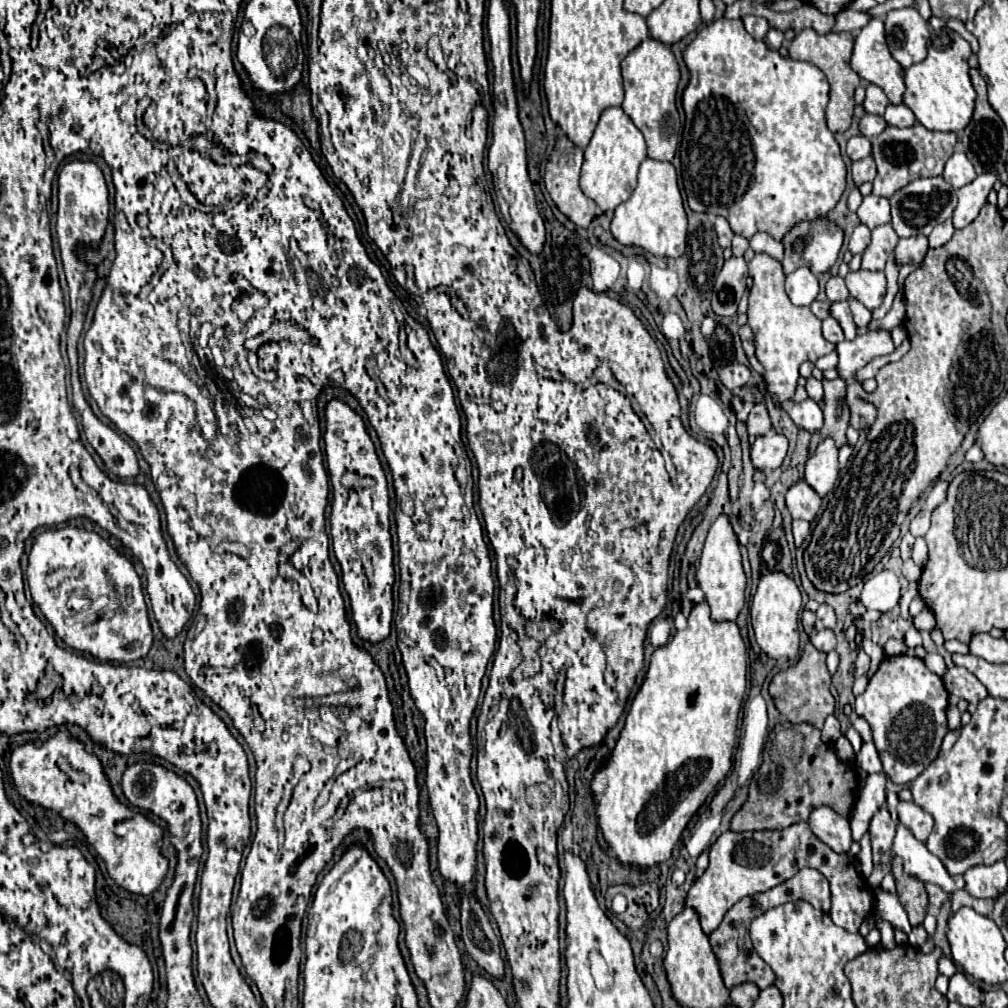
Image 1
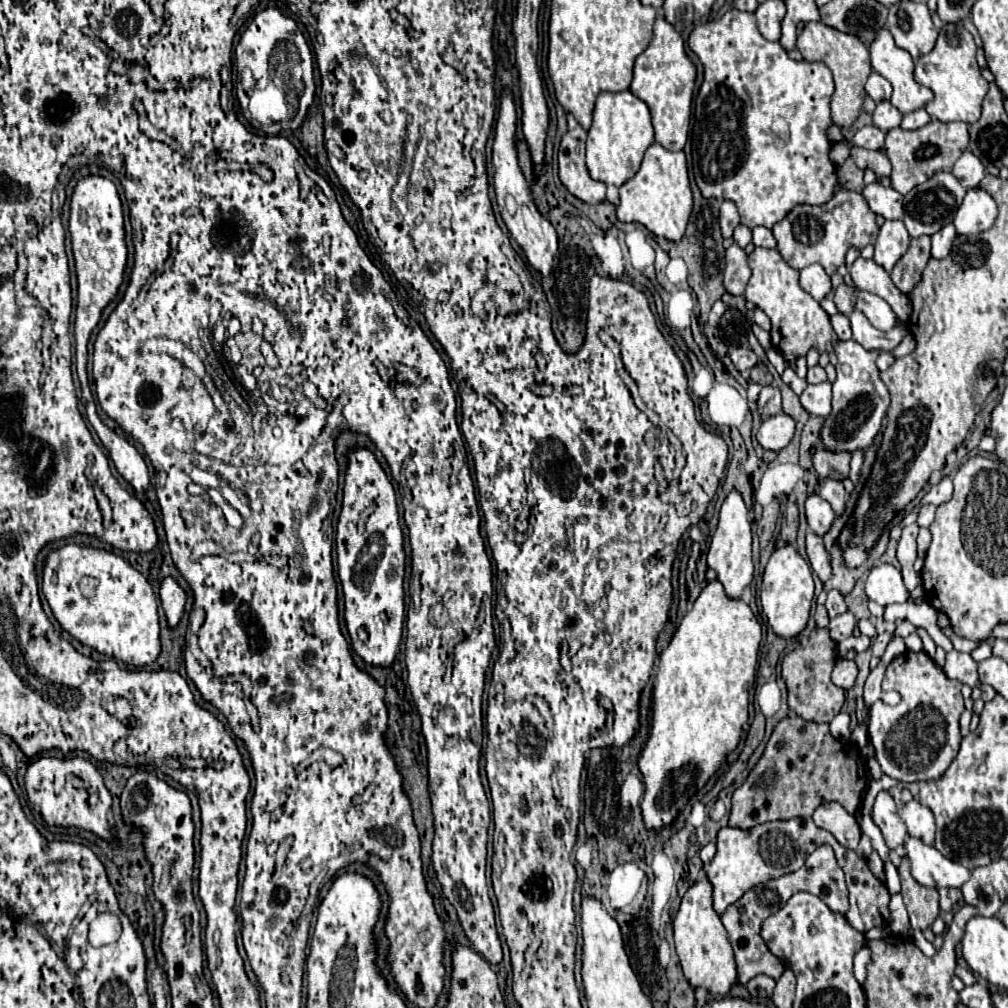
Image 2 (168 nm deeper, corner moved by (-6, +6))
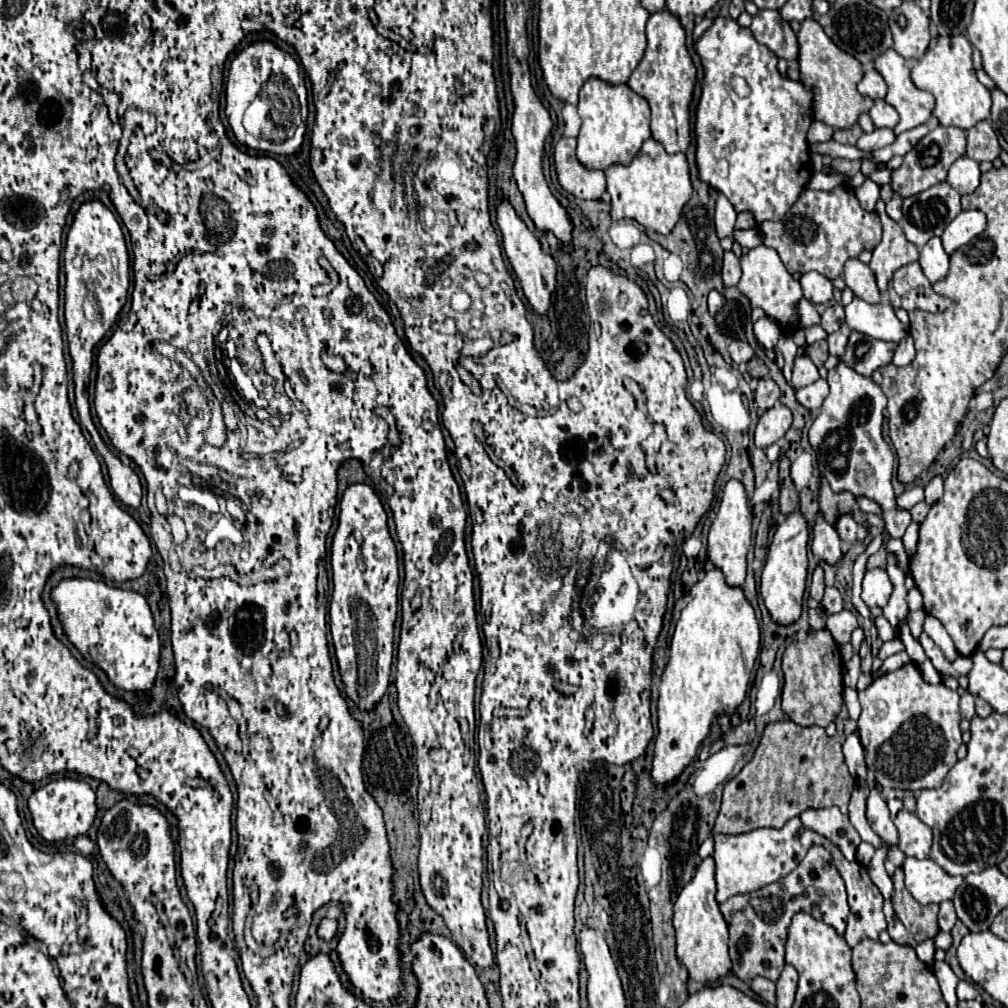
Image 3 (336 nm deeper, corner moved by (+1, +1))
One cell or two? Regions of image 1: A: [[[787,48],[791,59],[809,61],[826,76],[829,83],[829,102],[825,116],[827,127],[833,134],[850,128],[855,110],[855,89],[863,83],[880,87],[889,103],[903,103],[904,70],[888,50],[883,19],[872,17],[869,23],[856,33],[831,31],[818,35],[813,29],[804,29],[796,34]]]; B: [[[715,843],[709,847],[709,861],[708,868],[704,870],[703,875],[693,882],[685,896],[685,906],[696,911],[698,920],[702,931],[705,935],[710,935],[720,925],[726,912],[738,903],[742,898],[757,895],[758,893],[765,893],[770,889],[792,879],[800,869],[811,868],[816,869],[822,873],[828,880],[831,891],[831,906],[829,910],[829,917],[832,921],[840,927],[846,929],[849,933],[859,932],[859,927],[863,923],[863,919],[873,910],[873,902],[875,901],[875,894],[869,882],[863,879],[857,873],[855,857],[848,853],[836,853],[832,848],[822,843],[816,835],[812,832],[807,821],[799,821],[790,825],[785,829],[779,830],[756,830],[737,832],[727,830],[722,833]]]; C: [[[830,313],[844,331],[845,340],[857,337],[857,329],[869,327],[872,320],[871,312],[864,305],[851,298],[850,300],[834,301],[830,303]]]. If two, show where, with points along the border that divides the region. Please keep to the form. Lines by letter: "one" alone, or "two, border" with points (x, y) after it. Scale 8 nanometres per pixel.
A: two, border (854, 33), (849, 65), (864, 82)
B: one
C: two, border (849, 300), (848, 308), (853, 323), (857, 328)

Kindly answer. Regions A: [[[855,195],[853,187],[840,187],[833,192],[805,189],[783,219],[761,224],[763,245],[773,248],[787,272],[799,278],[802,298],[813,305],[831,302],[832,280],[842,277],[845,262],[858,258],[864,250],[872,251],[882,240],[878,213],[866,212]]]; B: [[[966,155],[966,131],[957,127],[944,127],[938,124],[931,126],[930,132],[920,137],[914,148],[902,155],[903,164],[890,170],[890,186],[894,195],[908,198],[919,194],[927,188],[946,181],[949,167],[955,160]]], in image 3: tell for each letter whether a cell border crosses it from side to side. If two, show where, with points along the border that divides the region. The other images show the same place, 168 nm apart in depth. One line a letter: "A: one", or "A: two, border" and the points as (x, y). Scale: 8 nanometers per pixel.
A: two, border (798, 277), (805, 271), (813, 270), (818, 271), (831, 281)
B: one

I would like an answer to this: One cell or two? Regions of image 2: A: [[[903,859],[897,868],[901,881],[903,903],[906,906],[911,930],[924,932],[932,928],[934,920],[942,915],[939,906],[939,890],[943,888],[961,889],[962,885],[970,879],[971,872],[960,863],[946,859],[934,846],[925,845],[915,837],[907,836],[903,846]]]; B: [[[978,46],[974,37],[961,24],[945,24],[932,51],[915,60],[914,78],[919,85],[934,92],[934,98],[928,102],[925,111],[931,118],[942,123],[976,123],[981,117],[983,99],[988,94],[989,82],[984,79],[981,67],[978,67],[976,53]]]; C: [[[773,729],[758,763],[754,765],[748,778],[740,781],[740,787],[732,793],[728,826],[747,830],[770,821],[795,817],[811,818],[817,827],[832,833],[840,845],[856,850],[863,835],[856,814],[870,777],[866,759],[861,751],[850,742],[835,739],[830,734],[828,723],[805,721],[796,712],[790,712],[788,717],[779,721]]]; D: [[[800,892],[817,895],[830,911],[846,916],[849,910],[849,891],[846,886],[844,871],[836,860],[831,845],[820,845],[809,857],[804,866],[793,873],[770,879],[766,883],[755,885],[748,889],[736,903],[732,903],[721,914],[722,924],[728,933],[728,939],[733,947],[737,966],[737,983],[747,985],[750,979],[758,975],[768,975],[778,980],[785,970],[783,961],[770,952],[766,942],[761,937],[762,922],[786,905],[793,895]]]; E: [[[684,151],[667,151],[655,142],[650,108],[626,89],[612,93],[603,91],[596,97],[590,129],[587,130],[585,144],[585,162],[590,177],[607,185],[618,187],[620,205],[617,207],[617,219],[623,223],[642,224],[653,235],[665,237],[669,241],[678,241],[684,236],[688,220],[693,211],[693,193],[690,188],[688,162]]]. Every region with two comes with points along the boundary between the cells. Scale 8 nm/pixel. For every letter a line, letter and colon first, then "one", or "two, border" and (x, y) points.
A: two, border (904, 854), (909, 861), (911, 876), (922, 885), (932, 886), (938, 890)
B: one
C: two, border (855, 815), (851, 814), (839, 802), (829, 801), (820, 804), (810, 815), (811, 817)
D: one
E: two, border (654, 141), (644, 151), (637, 170), (619, 188)

